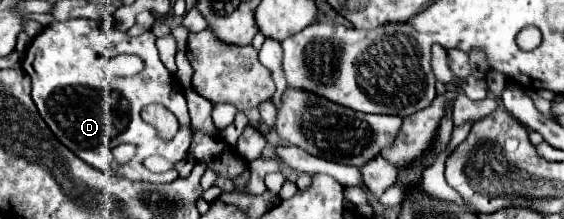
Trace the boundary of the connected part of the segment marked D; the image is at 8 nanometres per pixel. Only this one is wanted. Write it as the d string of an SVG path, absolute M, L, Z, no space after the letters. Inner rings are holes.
M66 20L50 24L32 40L22 60L22 68L32 78L32 100L54 136L86 164L108 174L118 174L120 166L114 162L112 150L118 144L130 142L136 144L138 152L134 160L124 166L126 178L156 184L174 182L178 178L178 172L174 168L156 174L144 168L142 162L148 156L162 156L172 164L184 158L190 146L190 116L184 92L176 78L160 62L158 50L154 46L156 36L152 32L144 32L136 38L120 32L118 38L120 40L116 44L112 34L104 32L96 20ZM116 54L138 54L144 60L146 70L134 78L104 76L102 58L110 58ZM152 102L166 106L178 118L180 130L174 138L162 140L158 136L158 130L140 118L142 108Z

